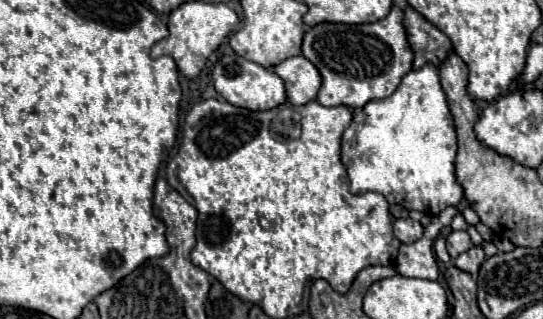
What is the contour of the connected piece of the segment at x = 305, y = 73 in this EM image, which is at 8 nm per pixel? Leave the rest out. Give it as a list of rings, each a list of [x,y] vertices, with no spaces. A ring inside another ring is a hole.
[[[292,56],[274,66],[272,72],[276,72],[286,82],[288,102],[294,106],[302,106],[314,100],[322,86],[322,76],[318,68],[304,56]]]

